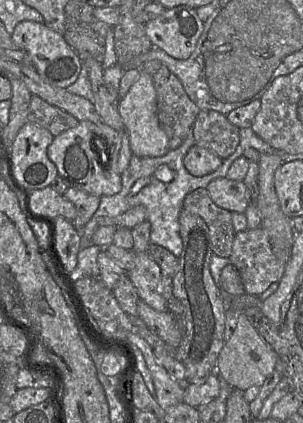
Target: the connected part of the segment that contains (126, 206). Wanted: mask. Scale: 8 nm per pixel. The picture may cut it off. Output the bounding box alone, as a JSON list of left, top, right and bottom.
[78,127,274,258]

